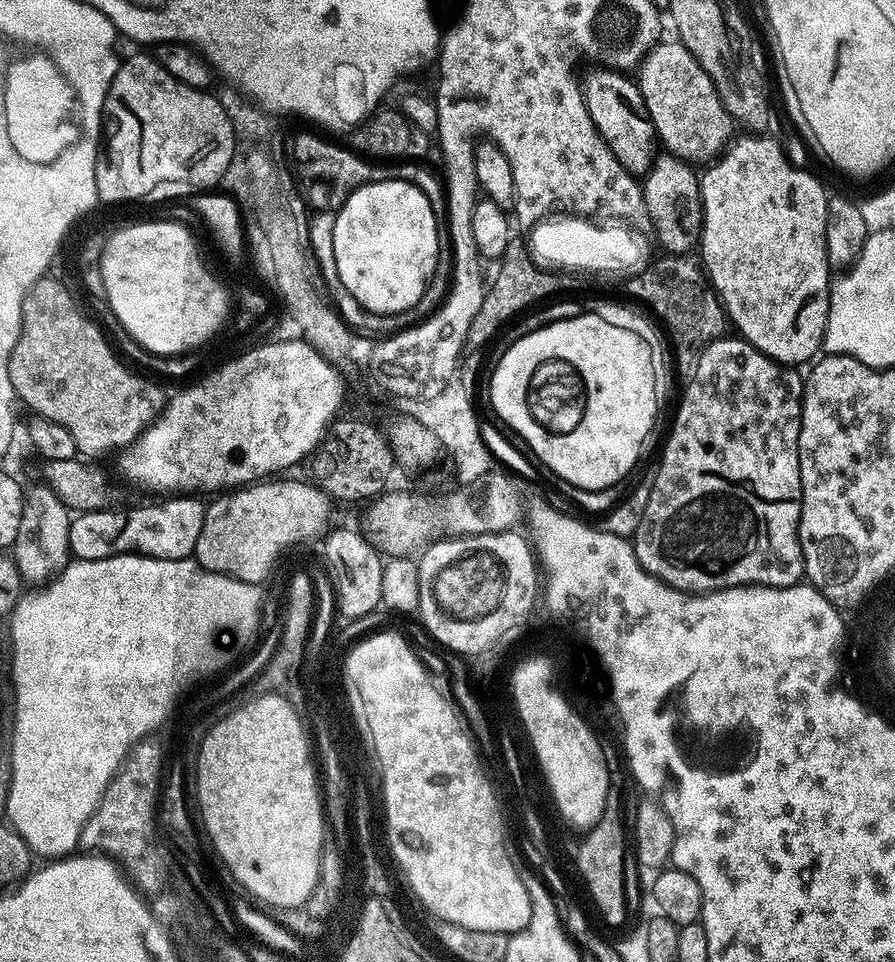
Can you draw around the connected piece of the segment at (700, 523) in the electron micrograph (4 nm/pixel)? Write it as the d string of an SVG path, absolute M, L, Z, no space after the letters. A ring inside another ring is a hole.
M717 338L696 357L689 383L684 388L684 397L676 408L676 417L672 420L672 433L664 444L664 453L660 456L660 469L652 480L650 502L646 502L646 514L642 514L642 526L638 526L634 537L636 557L641 566L652 576L658 577L663 584L677 588L680 592L703 594L720 592L723 588L789 588L792 584L805 579L804 555L800 545L798 526L802 514L802 478L800 477L800 423L804 405L805 377L800 376L795 367L779 364L766 354L759 352L754 345L743 338L728 340Z

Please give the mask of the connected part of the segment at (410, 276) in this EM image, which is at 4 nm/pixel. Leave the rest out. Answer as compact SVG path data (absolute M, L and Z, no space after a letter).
M376 180L349 192L335 213L334 259L342 286L371 312L410 310L422 298L440 260L438 217L418 186L409 180Z

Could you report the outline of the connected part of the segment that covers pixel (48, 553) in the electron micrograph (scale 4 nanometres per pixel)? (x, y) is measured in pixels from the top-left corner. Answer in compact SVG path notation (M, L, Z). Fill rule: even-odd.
M44 482L28 488L24 493L22 518L18 522L18 534L10 547L10 555L16 561L21 577L25 581L42 582L54 576L69 563L68 521L70 512L56 497L54 490Z

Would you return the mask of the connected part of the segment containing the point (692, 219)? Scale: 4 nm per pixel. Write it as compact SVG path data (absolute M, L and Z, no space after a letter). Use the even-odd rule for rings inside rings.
M671 154L657 155L647 172L642 177L642 187L646 198L646 210L650 210L652 232L658 243L668 254L688 254L697 247L700 230L704 226L704 214L700 207L700 179L697 173L692 173L693 165L686 160L680 160Z

